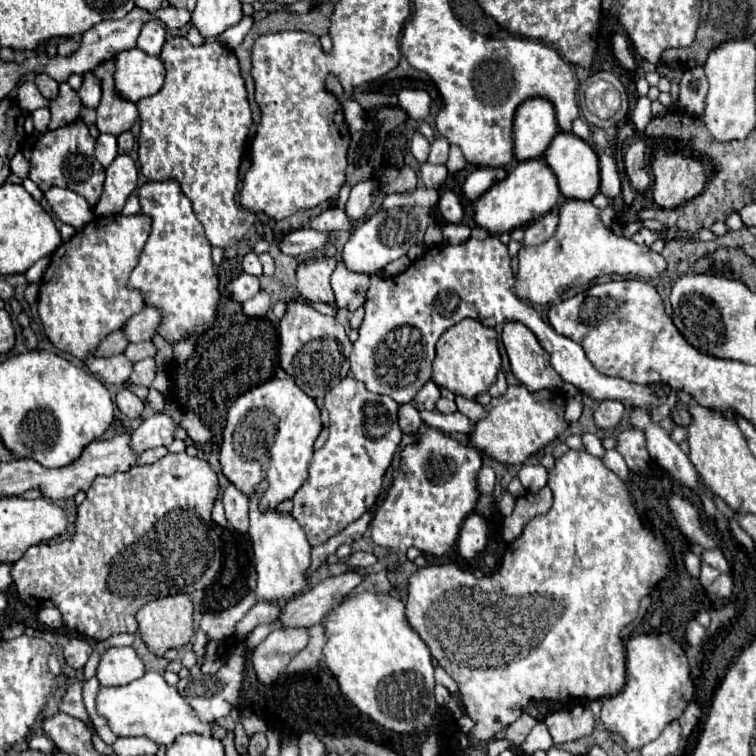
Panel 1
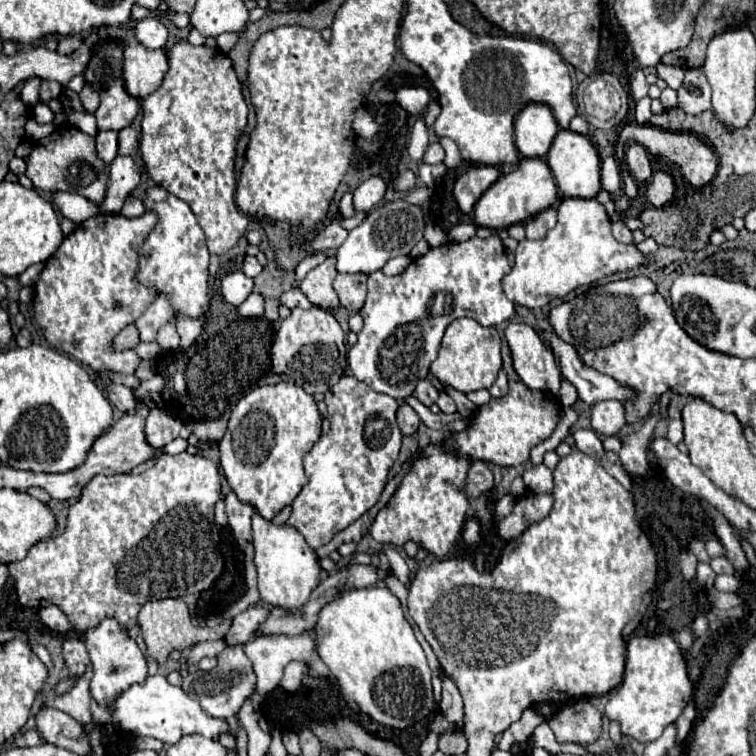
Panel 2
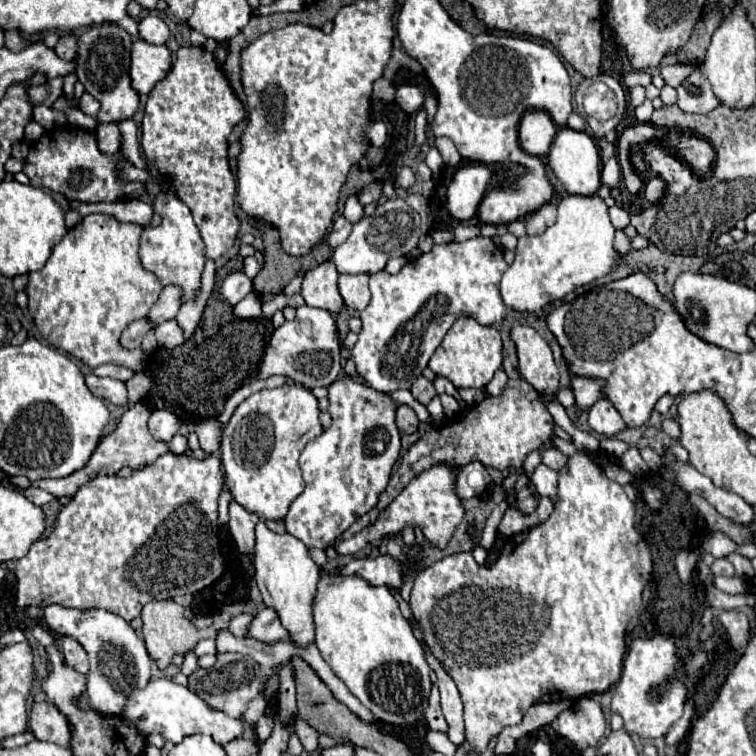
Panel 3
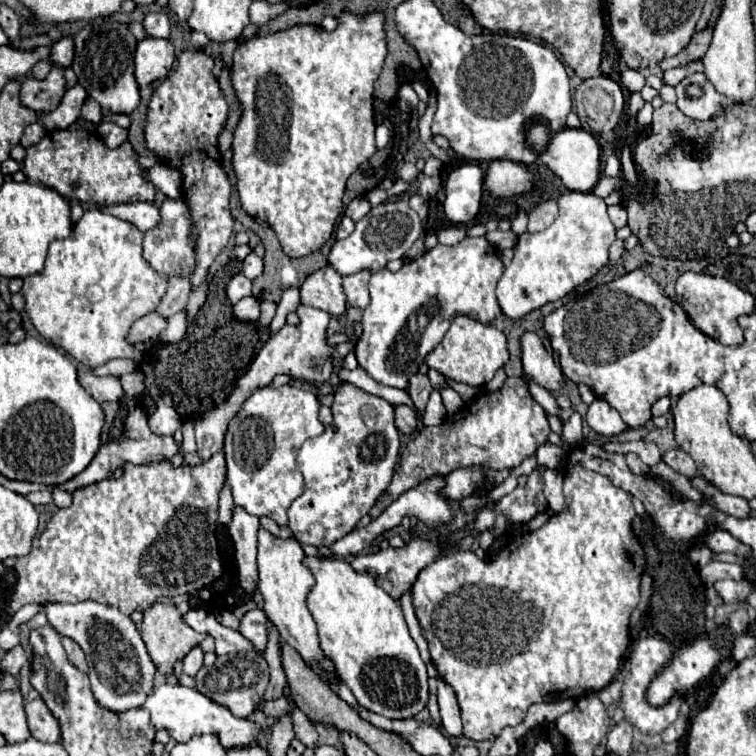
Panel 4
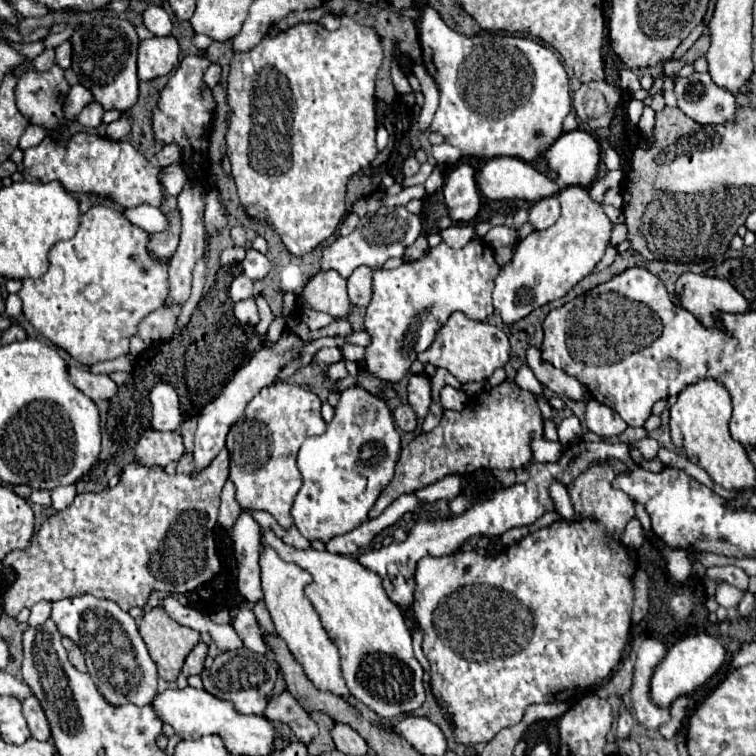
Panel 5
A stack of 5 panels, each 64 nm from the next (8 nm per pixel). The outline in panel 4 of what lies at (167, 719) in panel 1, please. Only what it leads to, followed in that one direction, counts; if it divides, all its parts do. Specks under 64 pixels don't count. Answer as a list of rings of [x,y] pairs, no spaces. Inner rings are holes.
[[[180,684],[154,686],[154,692],[148,696],[144,708],[148,708],[152,714],[152,726],[166,728],[176,742],[188,742],[192,736],[200,736],[200,734],[214,734],[220,738],[220,744],[230,750],[230,748],[248,748],[252,744],[258,744],[260,738],[264,736],[264,728],[258,722],[248,718],[236,718],[226,706],[212,702],[196,688],[186,688]]]

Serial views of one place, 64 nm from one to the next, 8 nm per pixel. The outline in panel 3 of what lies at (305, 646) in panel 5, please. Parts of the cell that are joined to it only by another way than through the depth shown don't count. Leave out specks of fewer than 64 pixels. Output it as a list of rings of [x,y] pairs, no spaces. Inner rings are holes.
[[[260,520],[256,526],[256,584],[262,592],[264,606],[276,610],[282,626],[288,630],[290,640],[298,646],[314,644],[314,620],[312,598],[316,594],[318,566],[312,562],[308,548],[292,534],[276,534]]]

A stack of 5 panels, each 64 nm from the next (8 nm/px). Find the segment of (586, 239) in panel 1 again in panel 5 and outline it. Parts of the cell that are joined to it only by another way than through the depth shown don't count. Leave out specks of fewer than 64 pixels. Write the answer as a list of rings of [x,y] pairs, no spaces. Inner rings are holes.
[[[564,188],[558,194],[558,200],[562,204],[562,214],[556,224],[546,230],[534,230],[530,236],[520,240],[512,262],[502,266],[494,280],[494,312],[506,326],[526,318],[536,308],[562,298],[584,276],[590,274],[590,270],[602,260],[606,252],[612,222],[602,212],[602,206],[590,200],[588,188]]]

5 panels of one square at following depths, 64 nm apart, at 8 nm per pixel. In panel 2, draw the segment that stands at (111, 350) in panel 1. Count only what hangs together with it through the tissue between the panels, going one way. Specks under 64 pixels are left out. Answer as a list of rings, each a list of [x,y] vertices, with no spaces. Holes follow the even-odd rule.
[[[130,324],[130,326],[126,326],[126,328],[114,338],[112,348],[114,348],[114,350],[132,350],[132,348],[136,348],[138,344],[140,344],[140,334],[136,334],[136,326]]]

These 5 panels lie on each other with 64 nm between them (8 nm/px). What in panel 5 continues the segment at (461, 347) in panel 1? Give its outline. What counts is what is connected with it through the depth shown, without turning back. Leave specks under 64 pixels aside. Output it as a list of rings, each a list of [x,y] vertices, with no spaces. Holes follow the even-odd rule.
[[[454,312],[448,322],[438,330],[432,346],[418,356],[420,362],[430,362],[434,366],[446,368],[460,382],[488,380],[496,368],[502,368],[510,358],[508,336],[494,324],[476,322],[460,312]]]

